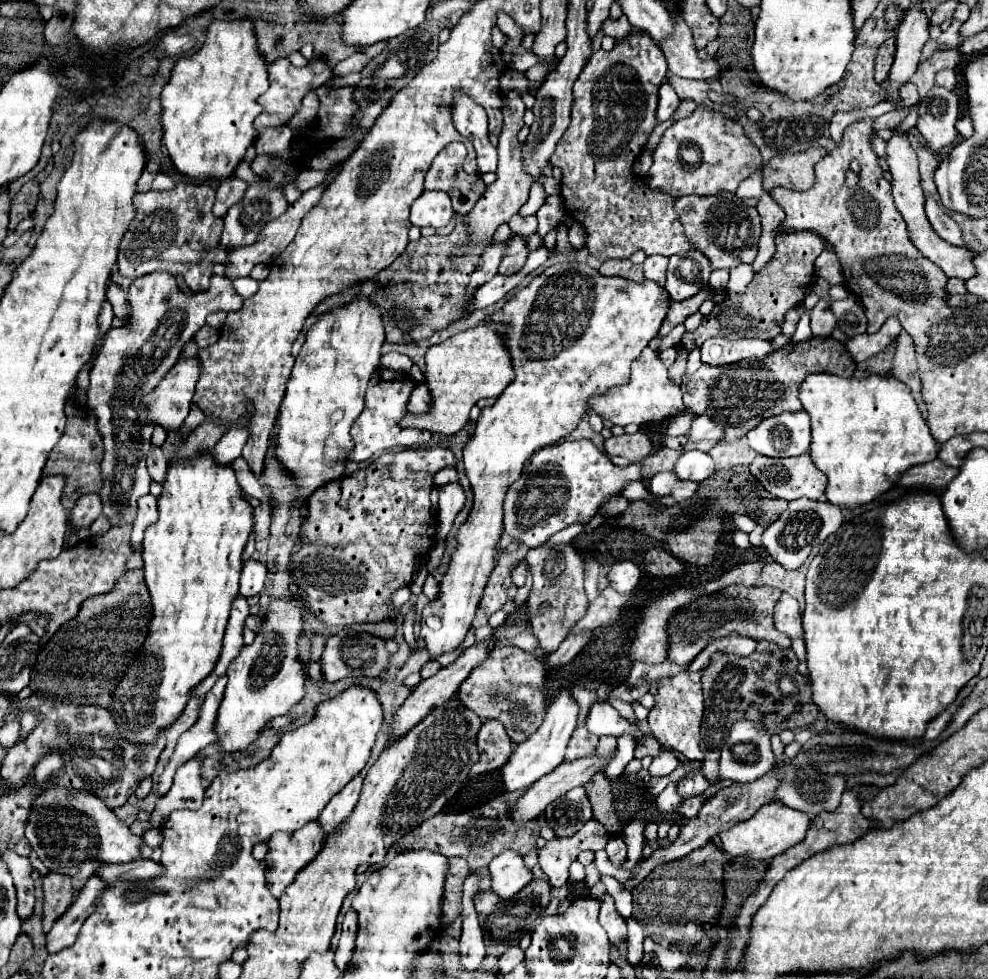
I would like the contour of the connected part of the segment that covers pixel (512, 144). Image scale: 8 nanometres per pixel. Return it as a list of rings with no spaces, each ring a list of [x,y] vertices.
[[[515,91],[505,93],[505,107],[503,107],[503,119],[505,119],[505,127],[503,133],[499,137],[499,167],[495,171],[497,181],[491,183],[487,187],[487,191],[481,195],[481,199],[475,203],[475,207],[465,213],[465,231],[467,231],[467,243],[465,247],[487,247],[493,241],[493,235],[497,231],[497,227],[501,223],[507,223],[511,219],[511,215],[515,215],[527,201],[529,197],[529,187],[531,183],[539,182],[544,186],[546,195],[558,195],[561,191],[560,182],[553,177],[541,176],[541,179],[533,179],[523,171],[523,163],[521,163],[521,151],[519,151],[519,131],[523,127],[523,113],[525,113],[525,103],[521,101],[521,97]]]

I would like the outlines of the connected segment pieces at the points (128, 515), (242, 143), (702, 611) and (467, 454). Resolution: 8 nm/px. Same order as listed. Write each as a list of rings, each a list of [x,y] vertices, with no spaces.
[[[155,271],[147,277],[139,277],[133,281],[133,285],[127,291],[129,301],[129,321],[117,329],[109,329],[107,335],[101,341],[101,347],[97,351],[97,357],[91,367],[91,387],[87,391],[87,407],[93,409],[97,417],[97,429],[105,445],[105,457],[101,463],[103,471],[103,489],[101,489],[101,501],[103,501],[103,515],[111,521],[111,525],[133,525],[137,515],[137,499],[149,493],[151,477],[147,473],[145,465],[145,453],[149,453],[151,447],[151,435],[153,425],[149,425],[149,411],[143,403],[143,397],[151,393],[159,381],[167,375],[167,371],[177,363],[183,343],[187,343],[203,325],[205,317],[215,311],[237,311],[243,305],[243,299],[237,295],[237,291],[231,285],[231,279],[213,275],[211,285],[203,293],[185,293],[179,289],[175,277],[167,271]]]
[[[249,17],[235,21],[215,19],[205,31],[205,43],[201,49],[189,57],[181,57],[173,71],[169,83],[161,93],[163,107],[163,143],[175,165],[175,169],[187,177],[195,179],[219,179],[229,177],[241,157],[245,157],[247,147],[255,139],[253,121],[261,113],[257,97],[267,91],[267,65],[257,49],[257,37],[253,33],[253,21]]]
[[[729,585],[717,593],[693,599],[691,607],[673,613],[667,623],[667,635],[669,635],[667,659],[685,669],[711,641],[729,635],[745,635],[755,641],[773,641],[781,649],[791,647],[791,639],[779,633],[773,625],[773,609],[779,599],[781,591],[767,585],[765,587]]]
[[[569,261],[547,267],[527,287],[519,289],[501,311],[491,315],[493,321],[509,325],[507,329],[501,327],[501,331],[505,333],[505,343],[511,351],[515,381],[497,397],[495,405],[481,409],[475,433],[463,447],[465,473],[473,489],[473,507],[467,521],[459,527],[457,547],[451,555],[449,569],[439,583],[439,593],[421,613],[419,637],[425,641],[431,661],[439,655],[457,651],[471,629],[485,585],[497,565],[497,545],[503,533],[503,499],[509,485],[521,477],[527,459],[535,451],[557,443],[577,427],[581,415],[589,409],[587,399],[593,393],[603,393],[613,385],[625,385],[629,381],[631,361],[637,359],[647,343],[657,335],[667,309],[669,295],[655,281],[647,279],[643,283],[635,283],[623,277],[591,277],[587,275],[587,265]]]

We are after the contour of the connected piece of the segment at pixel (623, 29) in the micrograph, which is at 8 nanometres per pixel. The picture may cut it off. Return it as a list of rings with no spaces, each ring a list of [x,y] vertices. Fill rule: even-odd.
[[[623,15],[623,17],[615,19],[615,21],[613,21],[613,19],[603,21],[601,31],[603,31],[603,33],[607,33],[609,37],[613,37],[613,39],[617,41],[617,39],[623,39],[625,35],[629,35],[629,33],[633,31],[633,27],[631,27],[631,23],[627,21],[627,17]]]

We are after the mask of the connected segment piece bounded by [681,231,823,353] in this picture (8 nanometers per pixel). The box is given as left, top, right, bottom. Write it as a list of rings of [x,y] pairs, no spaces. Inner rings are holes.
[[[779,231],[779,233],[785,233],[785,235],[775,237],[775,245],[777,245],[775,255],[763,269],[755,273],[747,291],[743,295],[727,293],[725,301],[715,305],[711,315],[703,319],[703,325],[697,331],[683,335],[681,349],[689,353],[695,347],[701,347],[705,339],[715,337],[715,335],[719,337],[729,337],[729,335],[759,337],[759,339],[771,341],[781,331],[785,313],[805,299],[807,285],[813,277],[813,263],[815,263],[815,257],[821,253],[823,243],[819,239],[813,239],[819,235],[809,233],[809,231],[791,231],[791,237],[787,235],[787,231]]]

